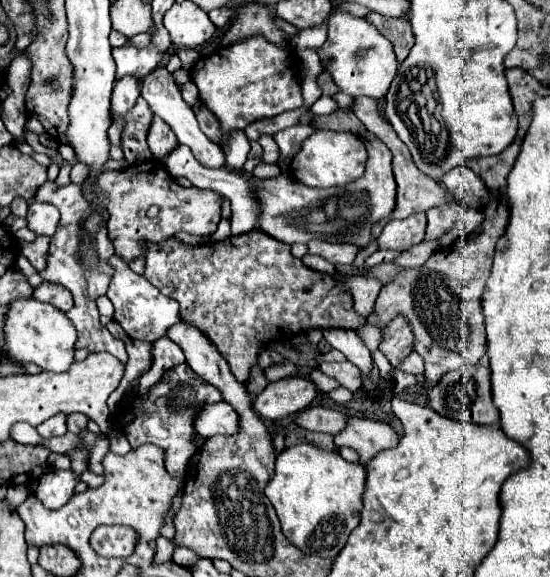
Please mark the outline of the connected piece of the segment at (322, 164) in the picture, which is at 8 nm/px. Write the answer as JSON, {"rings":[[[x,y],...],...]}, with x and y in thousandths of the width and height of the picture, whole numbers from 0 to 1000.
{"rings":[[[580,225],[569,229],[547,253],[544,267],[529,281],[529,302],[565,326],[605,326],[645,315],[664,302],[667,256],[664,246],[638,229],[609,229],[609,225]]]}

